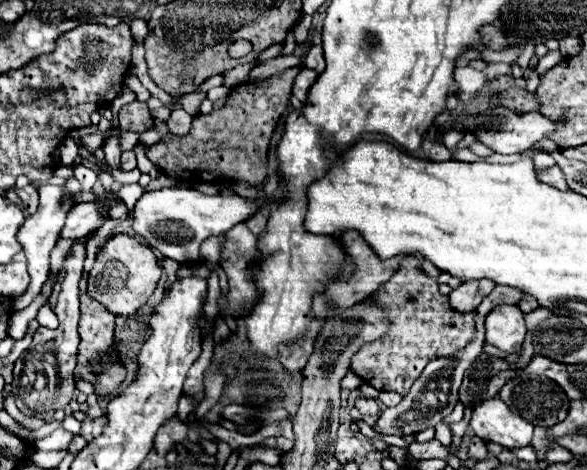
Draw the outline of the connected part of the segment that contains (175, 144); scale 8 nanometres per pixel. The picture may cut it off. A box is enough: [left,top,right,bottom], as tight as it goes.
[147,66,303,184]

